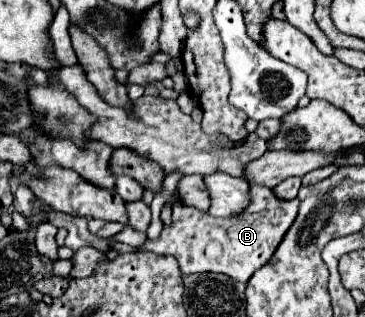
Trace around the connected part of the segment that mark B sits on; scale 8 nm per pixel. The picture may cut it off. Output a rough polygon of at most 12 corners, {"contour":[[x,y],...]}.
{"contour":[[250,186],[240,216],[172,208],[172,222],[140,248],[172,254],[182,274],[238,282],[266,264],[298,214]]}

